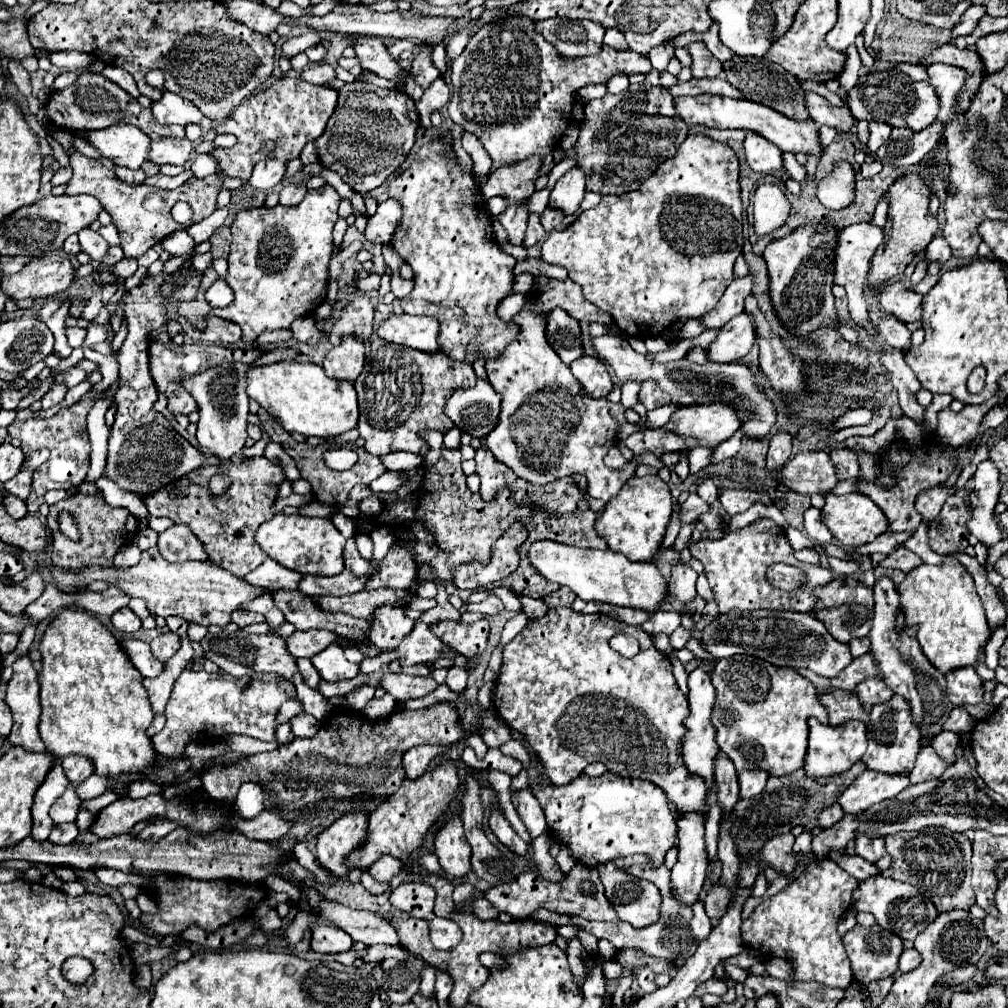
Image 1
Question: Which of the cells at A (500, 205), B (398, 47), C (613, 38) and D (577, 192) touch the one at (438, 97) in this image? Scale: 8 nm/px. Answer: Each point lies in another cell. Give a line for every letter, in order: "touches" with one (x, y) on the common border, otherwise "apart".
A: apart
B: apart
C: apart
D: apart

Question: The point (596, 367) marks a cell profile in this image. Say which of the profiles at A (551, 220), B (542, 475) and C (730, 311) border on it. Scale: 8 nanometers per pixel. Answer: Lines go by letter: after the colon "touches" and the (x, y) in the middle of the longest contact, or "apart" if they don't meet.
A: apart
B: touches (581, 386)
C: apart

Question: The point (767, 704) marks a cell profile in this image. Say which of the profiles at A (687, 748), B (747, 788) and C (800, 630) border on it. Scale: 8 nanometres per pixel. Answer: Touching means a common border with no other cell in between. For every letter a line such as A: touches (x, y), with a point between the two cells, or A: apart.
A: touches (712, 712)
B: touches (754, 769)
C: touches (760, 658)

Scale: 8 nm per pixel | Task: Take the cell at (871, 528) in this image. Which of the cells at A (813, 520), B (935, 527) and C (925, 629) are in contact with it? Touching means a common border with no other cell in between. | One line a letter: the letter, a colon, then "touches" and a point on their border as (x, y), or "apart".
A: touches (826, 526)
B: apart
C: apart

